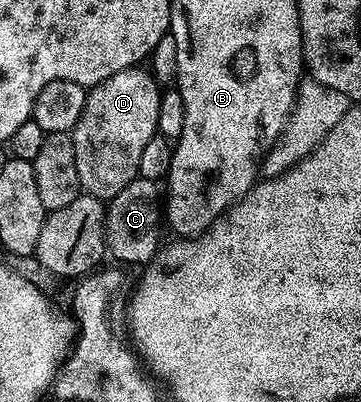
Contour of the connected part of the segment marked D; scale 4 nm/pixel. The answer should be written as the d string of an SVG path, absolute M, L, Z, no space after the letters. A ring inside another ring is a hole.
M143 66L127 67L88 91L82 117L78 117L70 134L74 161L78 161L78 181L83 194L109 200L130 181L138 178L142 149L158 133L160 90L151 72ZM144 70L144 71L143 71Z

